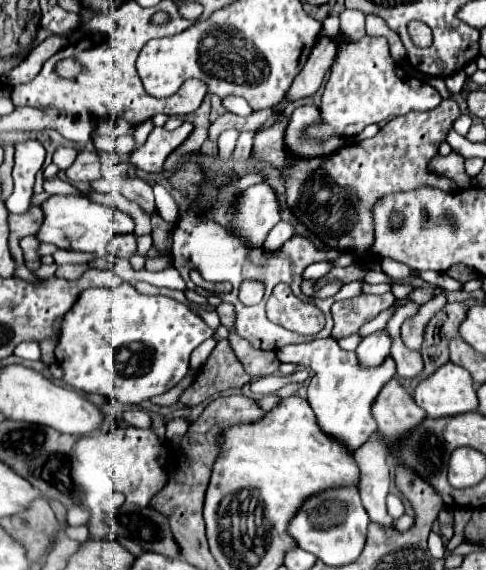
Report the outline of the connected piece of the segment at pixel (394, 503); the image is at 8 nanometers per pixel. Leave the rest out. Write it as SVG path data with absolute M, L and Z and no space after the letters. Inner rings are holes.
M398 494L388 496L388 514L392 518L400 518L405 514L405 508L402 506L402 500Z

